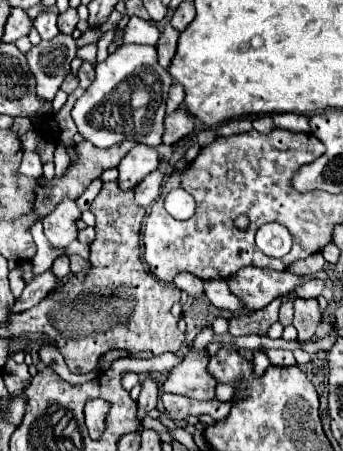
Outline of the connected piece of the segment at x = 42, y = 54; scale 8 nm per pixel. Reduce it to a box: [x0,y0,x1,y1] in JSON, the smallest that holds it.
[25,34,77,102]

